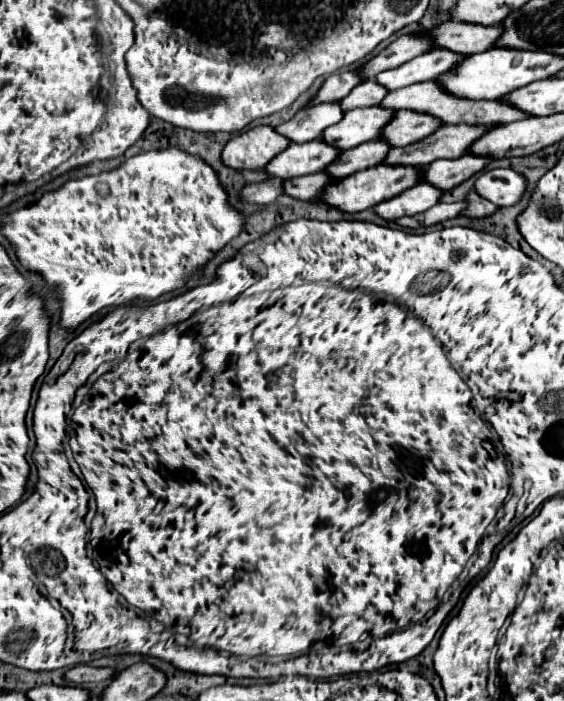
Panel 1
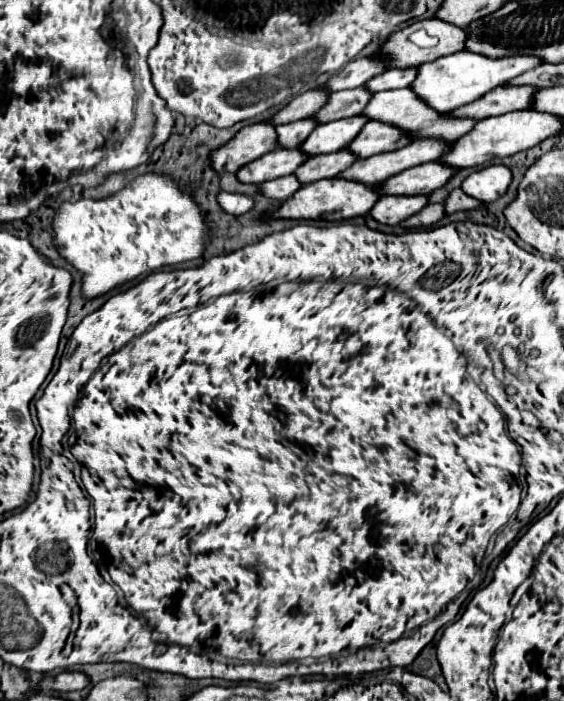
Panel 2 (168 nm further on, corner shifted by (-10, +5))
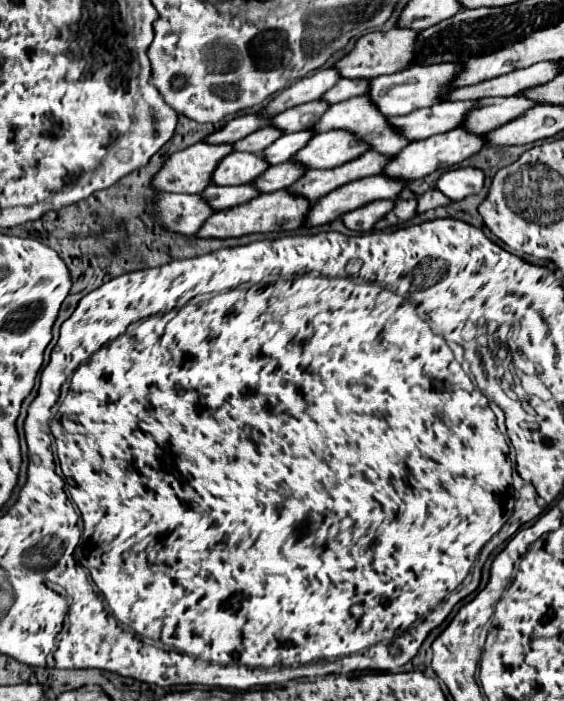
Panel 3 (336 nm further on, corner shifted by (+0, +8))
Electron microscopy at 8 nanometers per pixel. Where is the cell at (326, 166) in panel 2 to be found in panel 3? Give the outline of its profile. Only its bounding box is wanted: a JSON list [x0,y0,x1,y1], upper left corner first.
[252,160,304,194]

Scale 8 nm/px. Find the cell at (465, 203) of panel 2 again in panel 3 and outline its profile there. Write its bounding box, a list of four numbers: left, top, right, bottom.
[418,190,450,212]

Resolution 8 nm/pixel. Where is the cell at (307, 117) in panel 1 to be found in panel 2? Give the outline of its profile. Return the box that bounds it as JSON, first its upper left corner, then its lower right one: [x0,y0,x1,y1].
[276,117,318,149]

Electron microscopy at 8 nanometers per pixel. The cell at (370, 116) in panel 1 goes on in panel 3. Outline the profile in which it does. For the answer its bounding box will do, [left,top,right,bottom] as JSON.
[262,130,312,166]

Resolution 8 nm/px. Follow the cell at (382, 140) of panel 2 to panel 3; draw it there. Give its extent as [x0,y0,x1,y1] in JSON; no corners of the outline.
[292,130,368,170]

